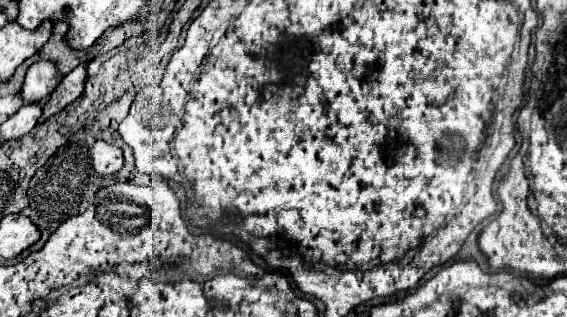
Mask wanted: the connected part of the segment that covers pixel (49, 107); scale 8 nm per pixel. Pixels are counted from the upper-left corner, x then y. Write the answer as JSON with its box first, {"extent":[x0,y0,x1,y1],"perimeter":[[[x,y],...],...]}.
{"extent":[38,64,86,122],"perimeter":[[[80,64],[70,74],[66,74],[62,78],[62,82],[56,86],[54,94],[50,94],[50,98],[42,106],[42,118],[38,122],[48,120],[50,116],[64,110],[68,104],[76,102],[80,98],[80,94],[84,92],[84,82],[86,82],[86,64]]]}

